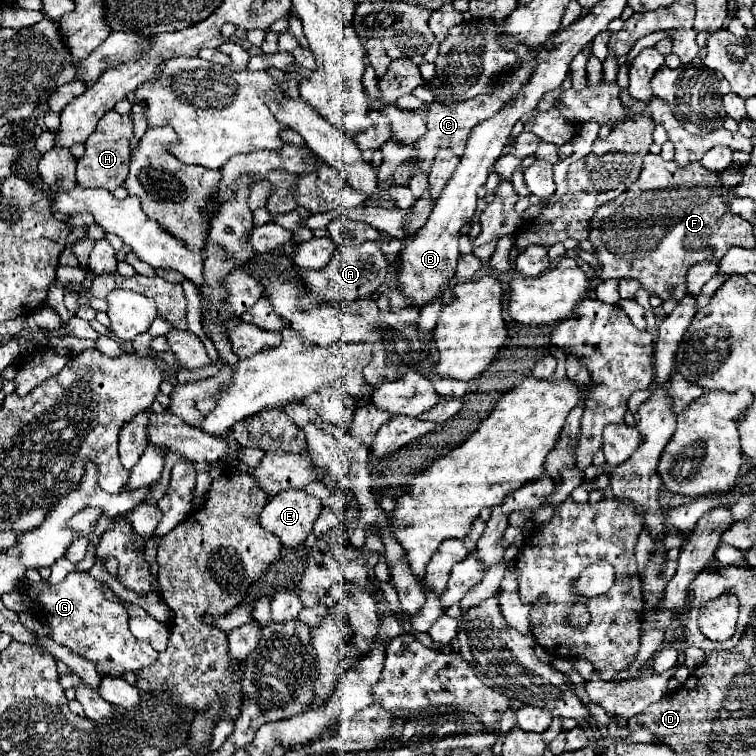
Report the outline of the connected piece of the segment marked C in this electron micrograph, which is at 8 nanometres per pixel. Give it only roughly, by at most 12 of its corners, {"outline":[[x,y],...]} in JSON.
{"outline":[[503,89],[457,105],[431,105],[427,133],[409,161],[429,163],[439,147],[457,157],[469,131],[505,105]]}

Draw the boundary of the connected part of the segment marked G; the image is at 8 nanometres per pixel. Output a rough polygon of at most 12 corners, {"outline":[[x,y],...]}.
{"outline":[[71,571],[35,589],[51,639],[123,679],[157,661],[105,581]]}

